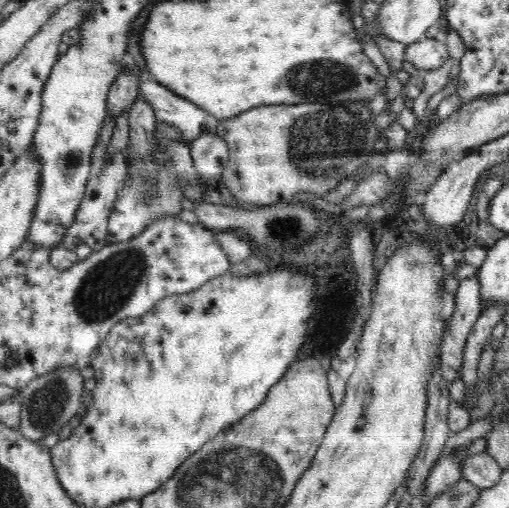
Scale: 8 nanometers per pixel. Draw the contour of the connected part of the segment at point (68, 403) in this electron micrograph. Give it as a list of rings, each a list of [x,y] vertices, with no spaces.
[[[60,367],[50,373],[44,373],[32,381],[28,381],[20,391],[22,395],[21,420],[19,430],[29,440],[44,439],[50,433],[57,433],[68,425],[70,419],[79,416],[82,407],[82,393],[84,393],[84,378],[80,370],[71,367]]]

